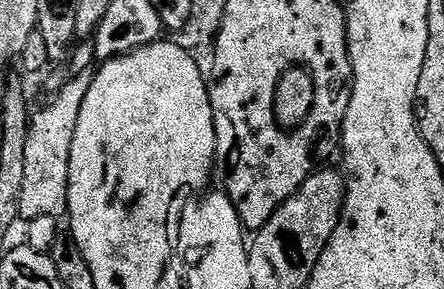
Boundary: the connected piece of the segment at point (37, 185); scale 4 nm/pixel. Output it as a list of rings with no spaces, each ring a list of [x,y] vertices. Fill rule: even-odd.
[[[81,70],[70,82],[61,86],[61,91],[42,108],[32,115],[27,136],[27,153],[23,163],[23,192],[19,192],[19,215],[30,220],[39,216],[60,219],[69,209],[69,161],[71,160],[71,140],[75,140],[75,124],[79,124],[79,108],[87,100],[87,92],[93,83],[94,71]]]

